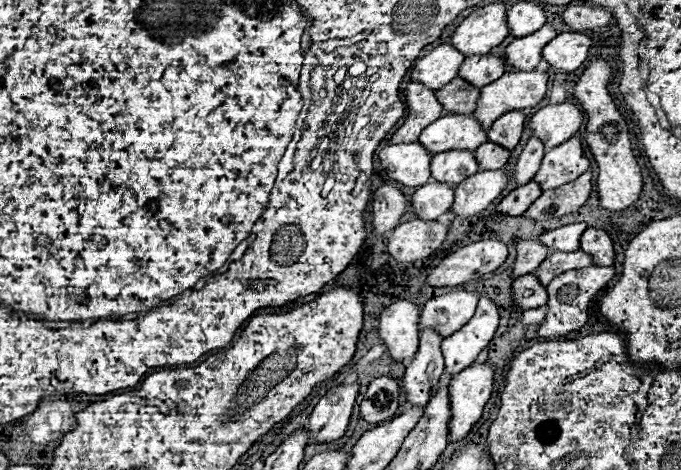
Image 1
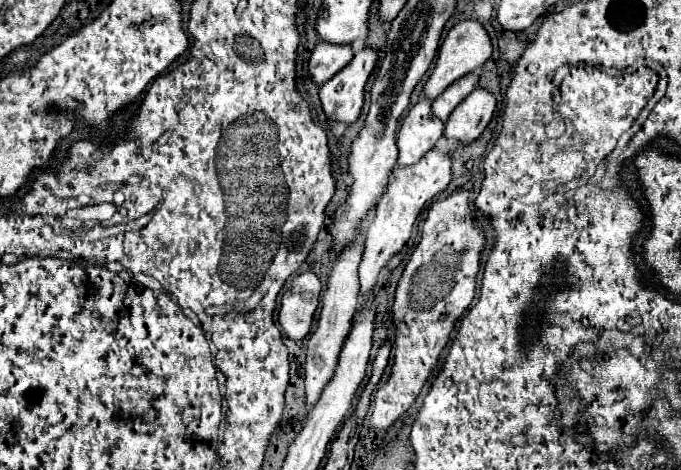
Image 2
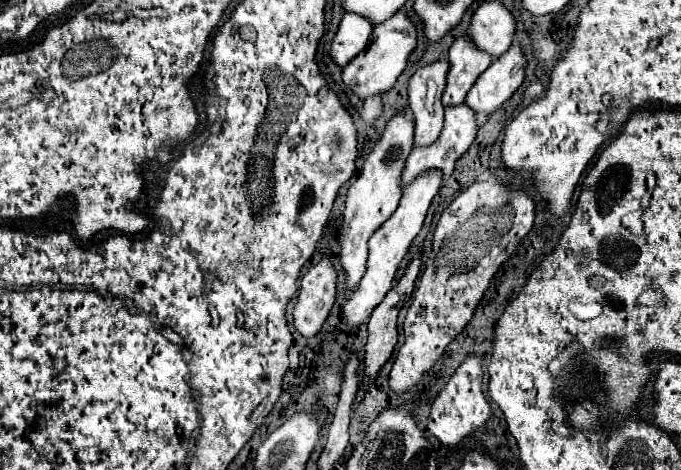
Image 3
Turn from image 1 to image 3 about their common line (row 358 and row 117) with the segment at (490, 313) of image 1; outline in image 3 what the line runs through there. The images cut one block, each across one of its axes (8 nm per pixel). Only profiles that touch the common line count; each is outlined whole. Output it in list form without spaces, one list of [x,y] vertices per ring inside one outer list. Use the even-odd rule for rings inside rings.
[[[458,104],[458,106],[448,106],[446,108],[446,120],[444,120],[444,130],[440,134],[440,138],[430,144],[428,148],[414,148],[406,160],[406,166],[402,170],[402,186],[408,186],[416,176],[420,176],[422,172],[426,170],[438,170],[442,172],[442,186],[444,182],[450,178],[452,170],[454,170],[454,164],[456,160],[470,148],[470,144],[474,142],[476,138],[476,132],[478,132],[478,126],[476,126],[476,114],[466,106],[466,104]]]

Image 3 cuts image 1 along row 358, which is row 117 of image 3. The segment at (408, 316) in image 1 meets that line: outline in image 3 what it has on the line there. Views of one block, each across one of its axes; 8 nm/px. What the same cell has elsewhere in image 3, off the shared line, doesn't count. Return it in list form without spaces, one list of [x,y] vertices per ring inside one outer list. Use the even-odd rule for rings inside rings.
[[[400,112],[400,114],[396,114],[388,122],[382,138],[376,142],[374,150],[366,158],[364,168],[362,168],[358,180],[348,188],[346,208],[344,208],[344,222],[342,222],[342,234],[338,238],[346,294],[350,294],[350,292],[354,292],[358,288],[358,282],[362,280],[362,276],[366,272],[368,240],[370,240],[370,236],[398,208],[398,202],[400,202],[400,196],[402,196],[400,174],[402,174],[404,162],[406,162],[406,158],[408,158],[408,154],[412,150],[412,142],[414,142],[414,122],[412,122],[410,116]]]

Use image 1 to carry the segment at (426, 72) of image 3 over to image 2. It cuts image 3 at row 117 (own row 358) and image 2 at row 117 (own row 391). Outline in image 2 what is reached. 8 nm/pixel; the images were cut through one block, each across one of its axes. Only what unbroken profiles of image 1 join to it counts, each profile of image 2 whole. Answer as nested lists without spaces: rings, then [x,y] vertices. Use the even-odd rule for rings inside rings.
[[[420,98],[418,104],[410,108],[398,130],[398,162],[410,166],[418,162],[428,150],[434,148],[436,140],[444,132],[444,124],[430,110],[432,100]]]

